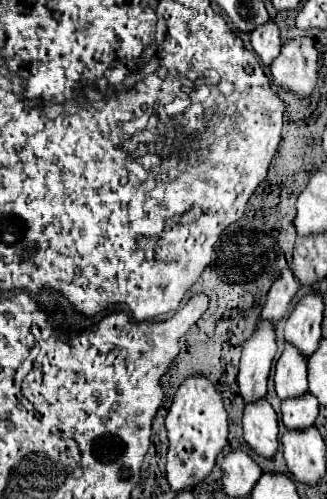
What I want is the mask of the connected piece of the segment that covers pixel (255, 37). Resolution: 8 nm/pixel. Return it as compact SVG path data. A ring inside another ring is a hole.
M269 20L263 28L257 28L251 34L251 44L253 44L253 50L257 52L257 56L261 58L261 62L265 66L271 66L271 62L275 60L275 56L279 56L279 50L281 50L279 28L275 26L275 22Z

